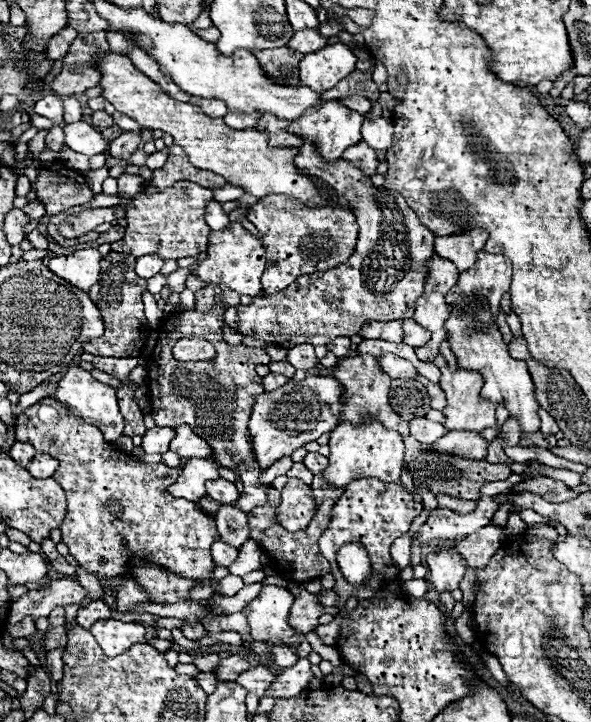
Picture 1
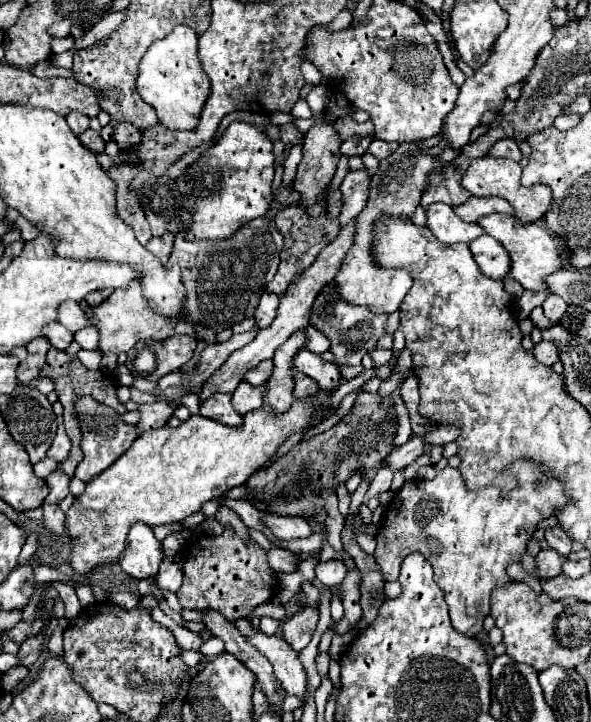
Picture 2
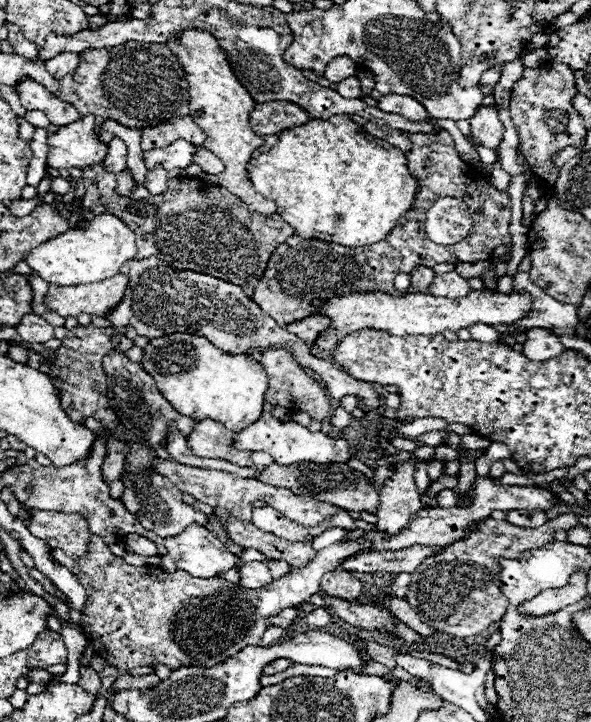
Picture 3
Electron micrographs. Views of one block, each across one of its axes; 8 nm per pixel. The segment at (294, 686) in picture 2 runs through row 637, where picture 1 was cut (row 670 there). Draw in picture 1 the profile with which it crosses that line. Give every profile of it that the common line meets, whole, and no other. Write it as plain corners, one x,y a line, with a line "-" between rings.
260,664
260,666
256,666
256,668
248,668
246,672
242,672
242,674
238,676
236,684
244,686
248,692
254,692
258,698
262,698
262,696
264,696
264,690
270,688
270,684
274,682
274,678
276,678
278,674
280,674
280,672
278,672
276,666
268,668
268,666
264,666
264,664

